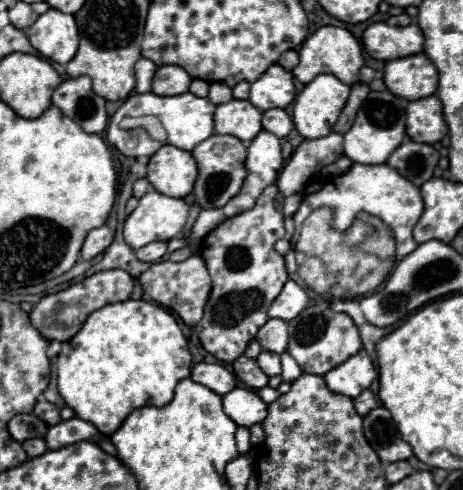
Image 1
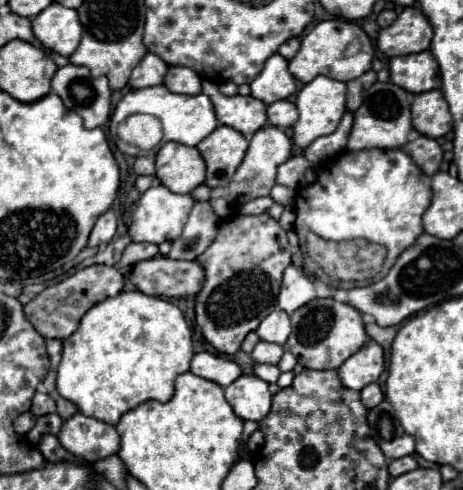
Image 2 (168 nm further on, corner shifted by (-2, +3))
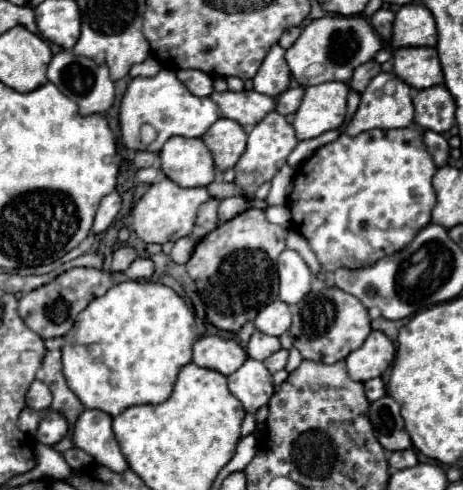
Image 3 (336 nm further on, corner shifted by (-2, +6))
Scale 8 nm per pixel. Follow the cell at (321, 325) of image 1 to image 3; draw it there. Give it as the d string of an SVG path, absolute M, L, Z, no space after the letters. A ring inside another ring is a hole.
M331 286L309 292L297 304L289 332L293 336L293 346L301 352L303 358L323 364L335 364L365 342L371 332L371 318L367 314L367 308L355 296Z

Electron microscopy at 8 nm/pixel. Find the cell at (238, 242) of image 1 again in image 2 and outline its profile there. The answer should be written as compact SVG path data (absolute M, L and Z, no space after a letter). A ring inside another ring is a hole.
M269 213L261 215L233 215L221 221L219 233L215 241L205 249L203 255L197 257L197 261L205 269L205 285L201 293L195 297L195 313L197 313L197 325L203 333L203 337L219 351L233 355L241 349L243 339L247 333L255 331L263 317L275 309L275 301L279 295L281 279L283 279L283 269L291 265L291 245L287 241L285 229L279 225L277 219L273 219Z

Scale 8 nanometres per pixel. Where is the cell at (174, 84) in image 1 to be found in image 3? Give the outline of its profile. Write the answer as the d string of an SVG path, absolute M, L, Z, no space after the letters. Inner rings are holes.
M179 70L179 80L189 88L191 94L203 98L213 92L213 78L201 70Z

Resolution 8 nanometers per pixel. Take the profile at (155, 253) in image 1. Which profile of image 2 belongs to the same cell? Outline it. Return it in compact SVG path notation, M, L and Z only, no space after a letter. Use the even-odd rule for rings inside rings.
M131 243L127 245L125 253L123 253L123 259L121 259L121 265L135 265L139 261L145 261L145 259L153 259L155 255L159 255L159 247L157 245L151 245L151 243Z

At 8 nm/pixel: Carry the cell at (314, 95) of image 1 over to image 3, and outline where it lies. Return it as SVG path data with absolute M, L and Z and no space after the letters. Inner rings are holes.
M323 82L305 88L305 98L295 112L295 132L299 140L317 138L327 130L337 130L345 122L347 84Z

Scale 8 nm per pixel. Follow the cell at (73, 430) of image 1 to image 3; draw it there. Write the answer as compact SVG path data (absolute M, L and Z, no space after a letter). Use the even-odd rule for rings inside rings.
M85 410L73 428L73 442L77 448L93 456L97 464L111 468L113 472L125 472L127 460L115 440L111 428L111 416L103 410Z

